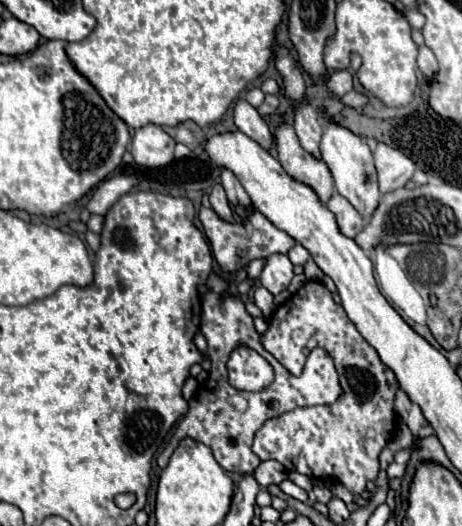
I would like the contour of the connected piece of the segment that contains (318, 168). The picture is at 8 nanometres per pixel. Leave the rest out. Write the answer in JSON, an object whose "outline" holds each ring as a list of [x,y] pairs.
{"outline":[[[286,122],[275,130],[275,146],[277,160],[285,168],[285,172],[291,178],[311,186],[317,192],[319,200],[325,204],[333,194],[333,176],[327,164],[301,148],[293,126]]]}

